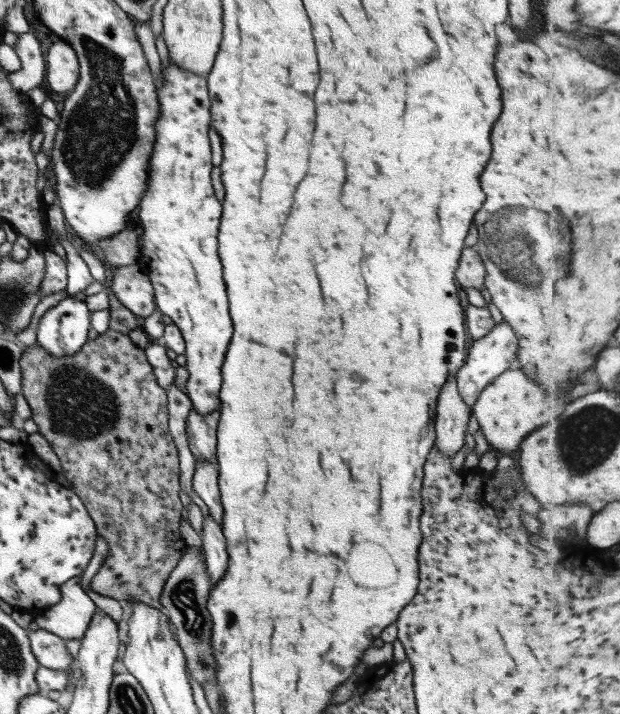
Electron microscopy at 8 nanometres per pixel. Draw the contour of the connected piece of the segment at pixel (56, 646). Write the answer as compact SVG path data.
M27 629L27 636L31 652L39 665L63 671L75 666L75 660L67 653L62 638L41 629L37 631Z

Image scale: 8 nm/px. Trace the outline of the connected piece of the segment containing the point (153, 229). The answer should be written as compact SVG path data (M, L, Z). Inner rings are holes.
M167 62L165 68L161 68L160 74L161 84L156 88L157 102L159 103L158 117L154 122L155 140L151 149L151 154L148 158L148 171L146 178L146 185L144 186L141 200L139 200L139 206L137 206L138 224L140 224L142 233L138 238L138 251L139 259L136 264L138 268L145 272L149 279L150 285L153 291L153 300L161 314L169 316L169 320L177 326L184 340L184 356L185 356L185 368L188 374L186 379L186 394L190 398L193 410L199 415L211 414L213 410L220 410L220 400L218 399L218 390L220 389L221 377L220 366L223 362L227 345L229 344L232 333L232 322L228 315L228 298L226 297L226 288L222 279L222 266L217 252L217 233L221 216L222 208L219 200L215 198L212 184L210 183L210 172L212 164L210 161L210 142L208 139L208 132L210 129L210 98L207 94L206 78L205 76L191 74L187 70L181 70L177 68L173 62Z

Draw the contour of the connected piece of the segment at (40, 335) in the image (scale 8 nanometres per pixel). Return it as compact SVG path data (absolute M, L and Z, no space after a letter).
M66 296L40 317L36 343L53 357L76 353L87 340L89 325L85 301Z

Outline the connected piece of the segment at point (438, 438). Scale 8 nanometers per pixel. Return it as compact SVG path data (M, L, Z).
M455 375L447 377L436 398L434 446L439 453L453 458L464 444L469 407L459 396Z

